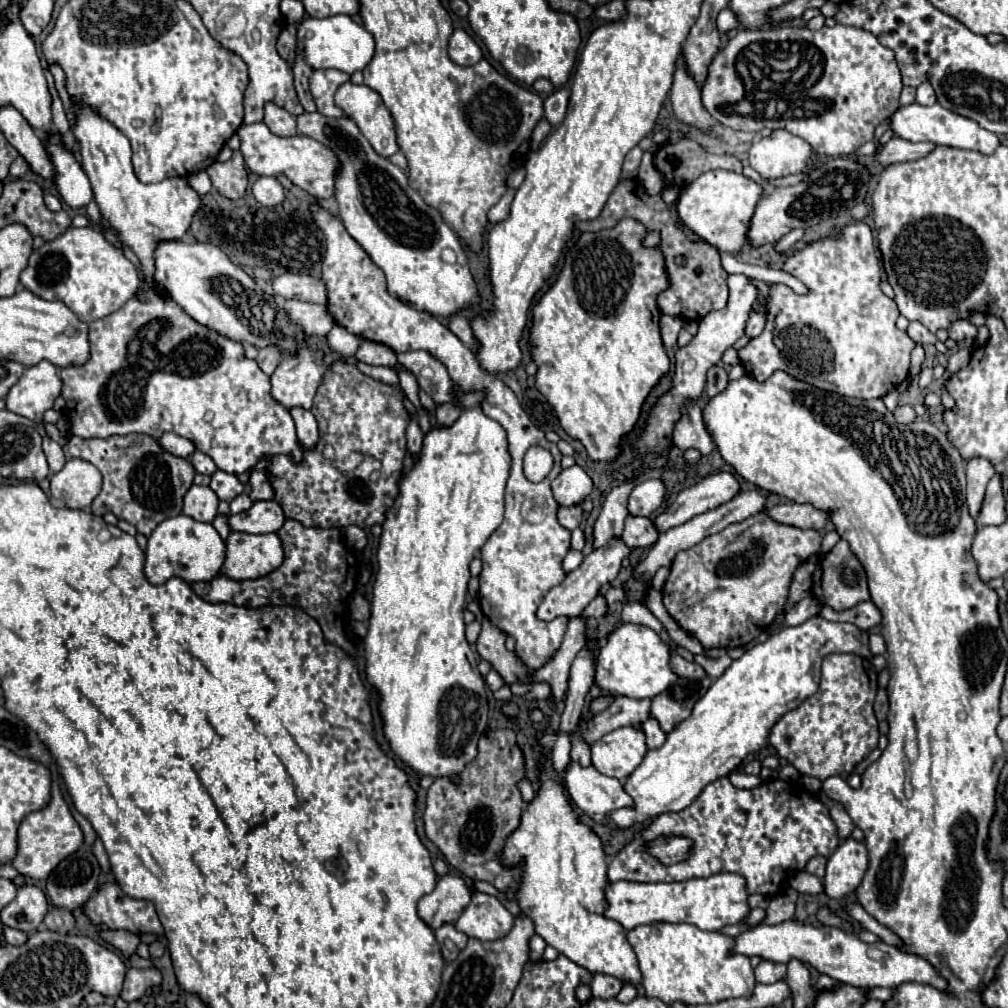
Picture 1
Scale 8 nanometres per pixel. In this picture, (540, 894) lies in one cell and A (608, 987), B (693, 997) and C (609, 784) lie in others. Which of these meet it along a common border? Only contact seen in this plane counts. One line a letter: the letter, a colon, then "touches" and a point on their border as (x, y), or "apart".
A: touches (610, 975)
B: touches (636, 959)
C: touches (565, 790)

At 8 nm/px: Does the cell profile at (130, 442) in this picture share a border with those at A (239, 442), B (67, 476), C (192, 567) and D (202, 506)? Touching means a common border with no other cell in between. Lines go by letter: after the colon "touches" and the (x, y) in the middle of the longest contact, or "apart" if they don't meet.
A: touches (114, 436)
B: touches (96, 469)
C: touches (163, 521)
D: touches (184, 497)

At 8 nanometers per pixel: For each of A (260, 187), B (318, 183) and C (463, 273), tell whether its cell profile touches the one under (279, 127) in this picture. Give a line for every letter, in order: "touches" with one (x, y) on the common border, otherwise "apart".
A: apart
B: touches (275, 133)
C: touches (296, 125)

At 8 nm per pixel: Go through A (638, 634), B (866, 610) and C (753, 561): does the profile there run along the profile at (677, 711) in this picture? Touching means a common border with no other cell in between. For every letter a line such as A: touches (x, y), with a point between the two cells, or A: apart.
A: touches (666, 688)
B: apart
C: apart

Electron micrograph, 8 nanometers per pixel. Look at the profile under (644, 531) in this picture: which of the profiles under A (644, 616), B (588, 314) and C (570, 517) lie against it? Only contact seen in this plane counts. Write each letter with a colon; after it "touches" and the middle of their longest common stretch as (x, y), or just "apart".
A: apart
B: apart
C: apart

